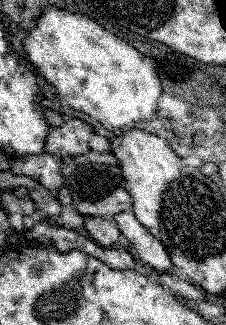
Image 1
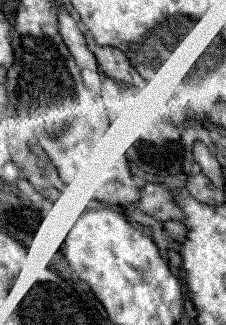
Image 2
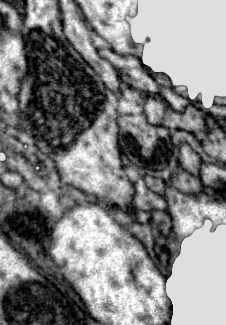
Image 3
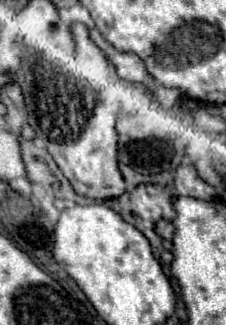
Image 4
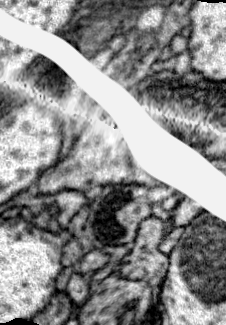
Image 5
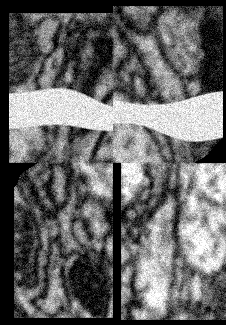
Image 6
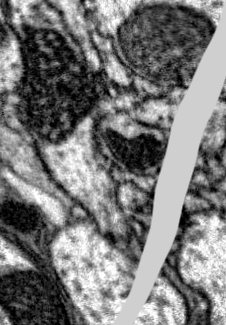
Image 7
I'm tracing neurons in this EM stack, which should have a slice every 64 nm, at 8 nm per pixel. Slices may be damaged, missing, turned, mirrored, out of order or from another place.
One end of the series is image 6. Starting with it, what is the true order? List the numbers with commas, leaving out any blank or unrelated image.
6, 7, 5, 3, 2, 4, 1

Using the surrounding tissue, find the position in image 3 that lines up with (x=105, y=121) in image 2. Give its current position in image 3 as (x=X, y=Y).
(x=116, y=129)

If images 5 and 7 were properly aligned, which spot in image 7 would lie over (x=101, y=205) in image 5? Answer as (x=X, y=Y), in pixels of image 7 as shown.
(x=123, y=162)

